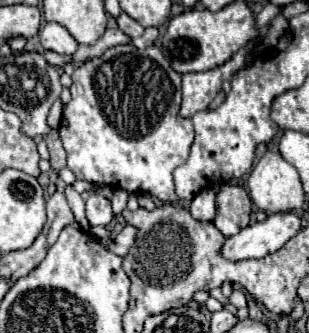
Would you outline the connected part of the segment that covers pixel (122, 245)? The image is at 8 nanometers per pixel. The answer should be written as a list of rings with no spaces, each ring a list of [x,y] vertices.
[[[128,224],[128,226],[124,226],[124,228],[118,232],[114,244],[104,244],[104,246],[106,246],[108,250],[112,250],[114,254],[118,254],[118,256],[126,256],[126,254],[128,254],[128,248],[132,248],[134,242],[136,242],[136,228]]]

